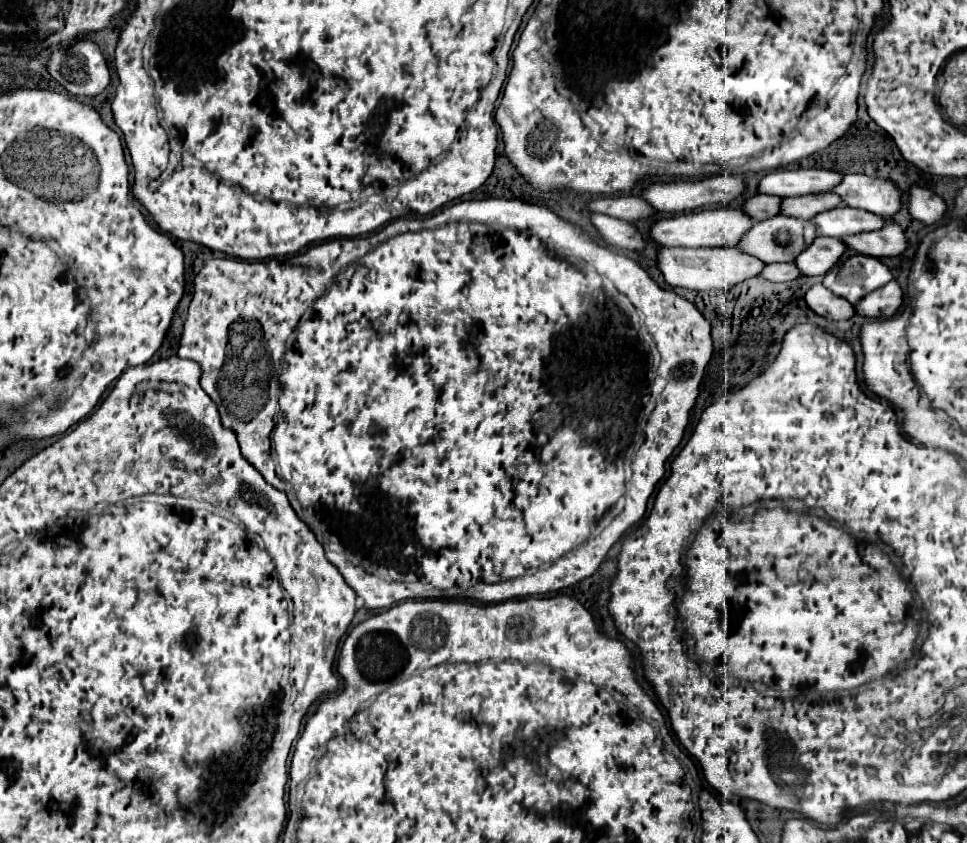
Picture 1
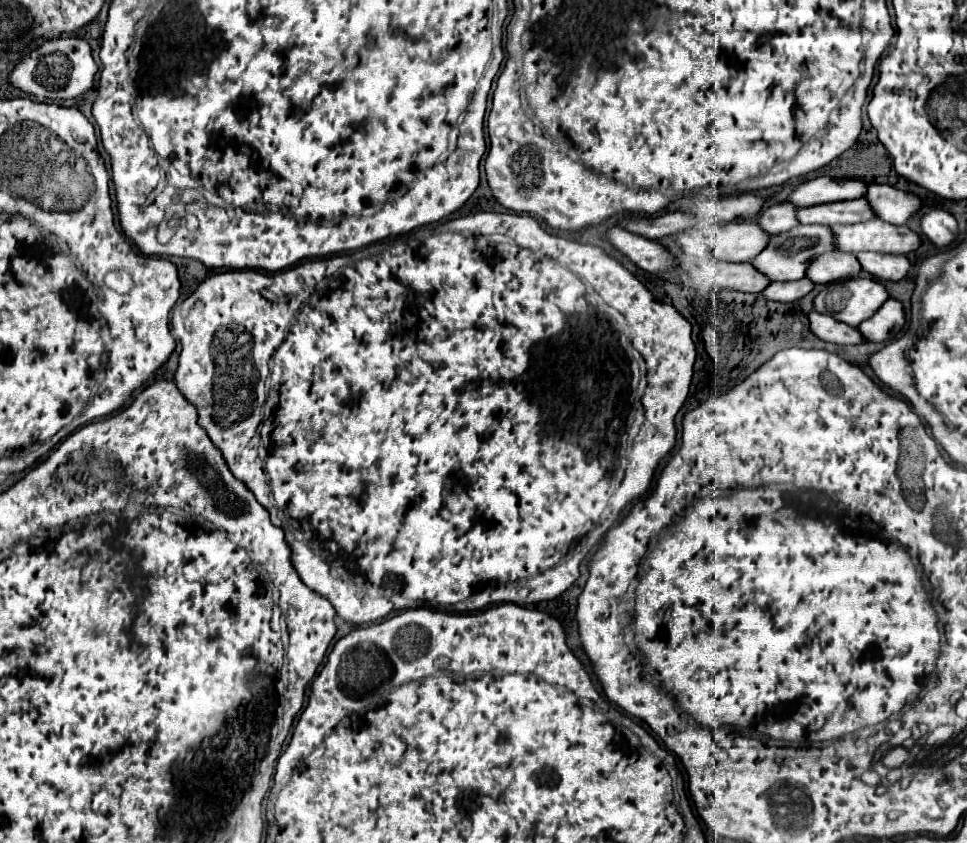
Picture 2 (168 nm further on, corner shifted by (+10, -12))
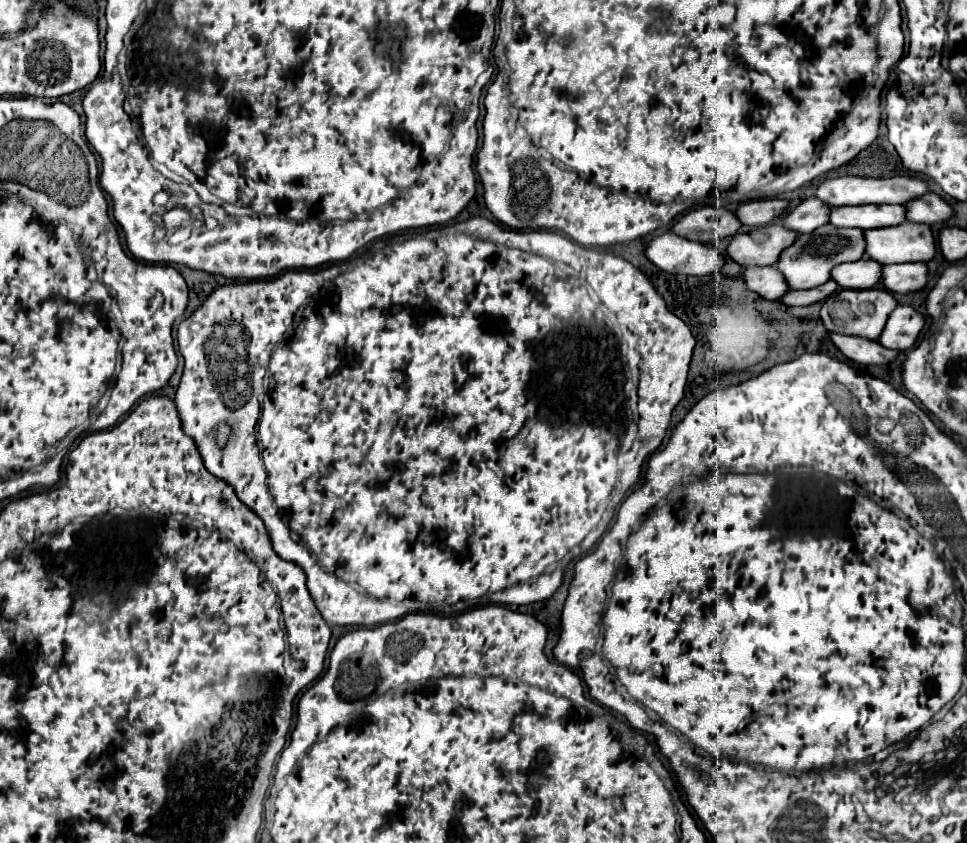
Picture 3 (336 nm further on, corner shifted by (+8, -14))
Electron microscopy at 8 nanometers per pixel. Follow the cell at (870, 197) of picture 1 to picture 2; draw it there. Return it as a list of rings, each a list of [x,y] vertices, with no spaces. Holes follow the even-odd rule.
[[[872,184],[868,188],[868,200],[874,204],[880,220],[896,226],[906,224],[922,208],[922,200],[916,194],[888,184]]]

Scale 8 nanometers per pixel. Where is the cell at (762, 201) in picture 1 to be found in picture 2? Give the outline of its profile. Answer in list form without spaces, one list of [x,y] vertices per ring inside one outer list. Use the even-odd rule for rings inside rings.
[[[782,202],[778,206],[766,208],[762,210],[758,224],[762,226],[762,230],[766,230],[768,234],[780,234],[780,232],[788,232],[794,226],[798,226],[798,218],[796,218],[796,206],[792,202]]]

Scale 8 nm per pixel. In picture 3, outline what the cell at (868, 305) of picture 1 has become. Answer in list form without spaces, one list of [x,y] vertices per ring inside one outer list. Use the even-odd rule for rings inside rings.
[[[896,306],[880,334],[880,344],[892,350],[908,350],[924,326],[924,316],[912,306]]]

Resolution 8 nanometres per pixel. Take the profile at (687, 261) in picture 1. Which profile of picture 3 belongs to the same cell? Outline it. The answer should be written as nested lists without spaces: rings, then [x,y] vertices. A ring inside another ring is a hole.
[[[774,266],[744,268],[742,280],[748,290],[756,292],[766,300],[780,300],[788,292],[788,284],[784,276]]]

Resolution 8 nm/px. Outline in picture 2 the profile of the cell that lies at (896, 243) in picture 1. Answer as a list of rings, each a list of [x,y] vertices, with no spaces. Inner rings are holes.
[[[866,252],[866,254],[858,254],[858,260],[862,264],[862,268],[878,278],[878,280],[892,280],[898,282],[902,280],[908,270],[910,270],[910,262],[906,256],[894,256],[894,254],[874,254],[874,252]]]

